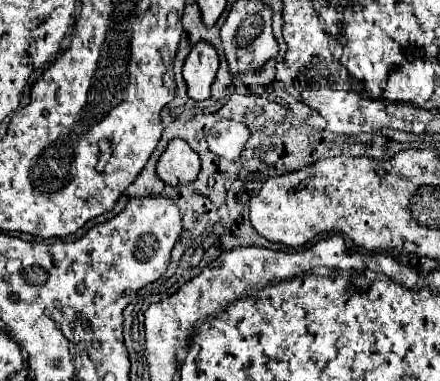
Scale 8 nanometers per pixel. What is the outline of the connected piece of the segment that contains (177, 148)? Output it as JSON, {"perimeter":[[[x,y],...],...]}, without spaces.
{"perimeter":[[[174,139],[158,159],[156,173],[162,181],[166,181],[166,185],[190,185],[200,173],[198,153],[194,153],[186,141]]]}

